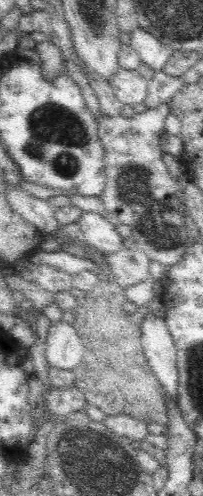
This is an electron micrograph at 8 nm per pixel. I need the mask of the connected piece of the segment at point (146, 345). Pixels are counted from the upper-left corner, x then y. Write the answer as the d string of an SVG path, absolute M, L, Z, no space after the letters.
M148 311L147 315L144 317L143 323L141 324L141 346L143 349L143 353L145 354L145 357L147 358L148 364L150 365L150 368L153 370L153 373L156 375L156 378L158 379L158 382L160 383L160 385L162 385L163 388L163 392L165 395L170 395L170 397L172 397L172 401L174 401L174 403L176 403L176 407L178 407L178 409L180 409L180 417L183 417L183 410L181 410L181 408L179 408L179 405L177 404L177 400L178 400L178 377L179 377L179 372L178 372L178 367L177 367L177 348L175 347L175 342L173 339L173 336L170 334L170 331L168 330L168 327L166 326L165 321L158 317L157 315L153 315L152 312Z

